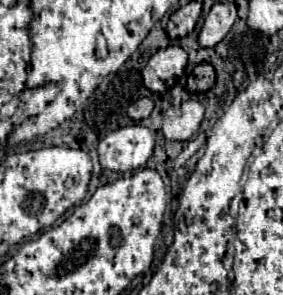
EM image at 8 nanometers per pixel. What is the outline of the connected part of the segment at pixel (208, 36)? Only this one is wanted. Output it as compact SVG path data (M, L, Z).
M216 3L204 19L204 25L200 31L200 45L202 47L218 45L226 37L226 33L230 31L232 25L234 25L234 17L230 15L228 5Z

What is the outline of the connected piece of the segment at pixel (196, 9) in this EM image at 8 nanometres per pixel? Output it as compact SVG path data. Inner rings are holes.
M190 1L188 5L180 7L176 13L170 15L166 31L168 31L168 37L172 39L172 43L176 43L178 39L182 39L194 31L200 11L202 11L202 5L198 1Z

